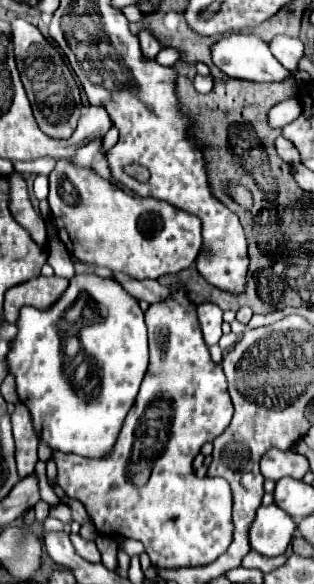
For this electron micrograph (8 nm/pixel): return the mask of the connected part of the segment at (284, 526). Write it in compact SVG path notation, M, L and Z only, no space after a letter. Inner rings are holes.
M276 505L260 507L256 513L256 521L252 523L250 529L252 549L266 557L284 555L296 531L298 531L298 523L280 507Z

